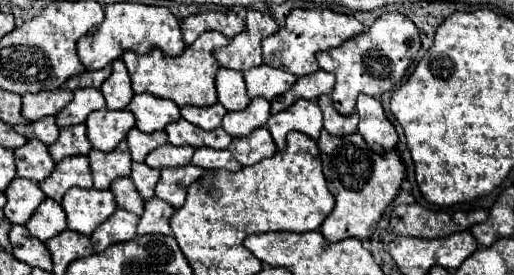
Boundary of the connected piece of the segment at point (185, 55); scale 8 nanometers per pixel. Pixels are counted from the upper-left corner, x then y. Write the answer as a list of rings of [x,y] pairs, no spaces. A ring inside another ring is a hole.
[[[204,32],[198,36],[198,40],[190,46],[180,56],[168,56],[158,48],[152,48],[148,54],[138,54],[138,52],[124,52],[122,60],[130,72],[132,78],[132,88],[134,92],[148,92],[158,98],[168,98],[176,102],[176,106],[212,106],[216,104],[216,86],[214,86],[214,76],[220,68],[218,60],[214,58],[212,50],[216,46],[226,46],[228,38],[220,32]]]

